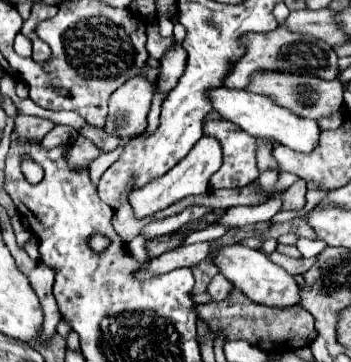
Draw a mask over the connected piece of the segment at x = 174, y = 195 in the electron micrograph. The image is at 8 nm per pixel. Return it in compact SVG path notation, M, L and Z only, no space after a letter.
M202 136L198 140L198 144L186 154L186 158L182 158L172 170L168 170L168 174L164 174L164 178L156 178L156 182L148 182L148 186L142 186L140 190L134 190L130 194L128 202L134 210L134 216L146 218L146 216L152 216L152 214L180 202L186 196L206 194L208 192L208 180L220 166L222 166L222 148L220 148L218 140L210 138L210 136Z

